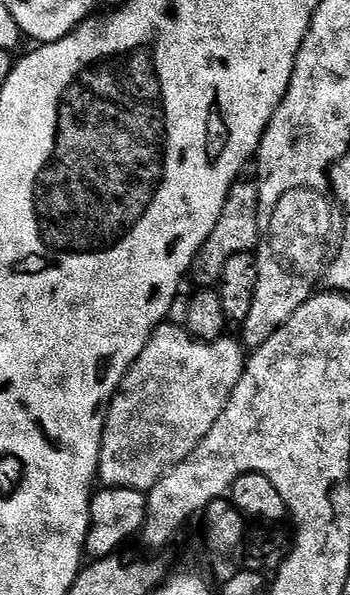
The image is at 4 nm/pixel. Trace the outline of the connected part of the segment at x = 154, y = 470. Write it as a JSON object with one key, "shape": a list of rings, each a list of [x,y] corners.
{"shape":[[[165,323],[157,327],[150,339],[150,343],[146,343],[146,347],[142,347],[142,355],[138,355],[138,359],[134,359],[130,371],[122,379],[118,391],[113,395],[112,402],[108,405],[108,413],[104,417],[102,447],[100,448],[98,481],[101,486],[103,484],[109,485],[112,489],[124,489],[123,491],[147,491],[155,487],[164,478],[167,470],[178,467],[178,463],[185,461],[194,451],[194,447],[198,447],[198,443],[202,443],[202,439],[206,439],[206,431],[210,431],[210,427],[214,427],[218,415],[222,415],[222,411],[234,391],[234,387],[238,387],[238,379],[242,379],[246,364],[246,349],[239,340],[236,340],[237,342],[231,341],[231,336],[225,335],[219,337],[216,341],[198,341],[183,324],[172,324]]]}

